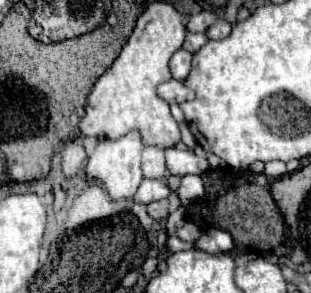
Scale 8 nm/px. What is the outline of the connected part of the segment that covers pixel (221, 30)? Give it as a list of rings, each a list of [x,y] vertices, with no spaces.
[[[216,20],[208,30],[206,30],[206,36],[212,38],[212,40],[218,40],[218,38],[226,38],[230,34],[232,26],[226,22],[226,20]]]

